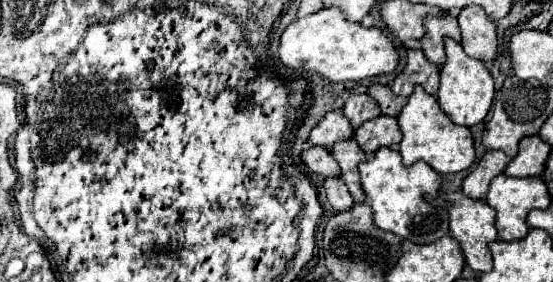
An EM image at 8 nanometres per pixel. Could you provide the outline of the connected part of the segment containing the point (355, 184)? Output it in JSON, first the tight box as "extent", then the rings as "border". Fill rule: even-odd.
{"extent":[331,139,367,203],"border":[[[349,139],[349,141],[335,143],[333,149],[331,149],[331,155],[335,155],[337,163],[341,165],[341,181],[349,187],[353,199],[357,203],[363,203],[365,193],[363,193],[363,187],[361,187],[357,165],[361,161],[367,161],[367,153],[355,143],[355,139]]]}

